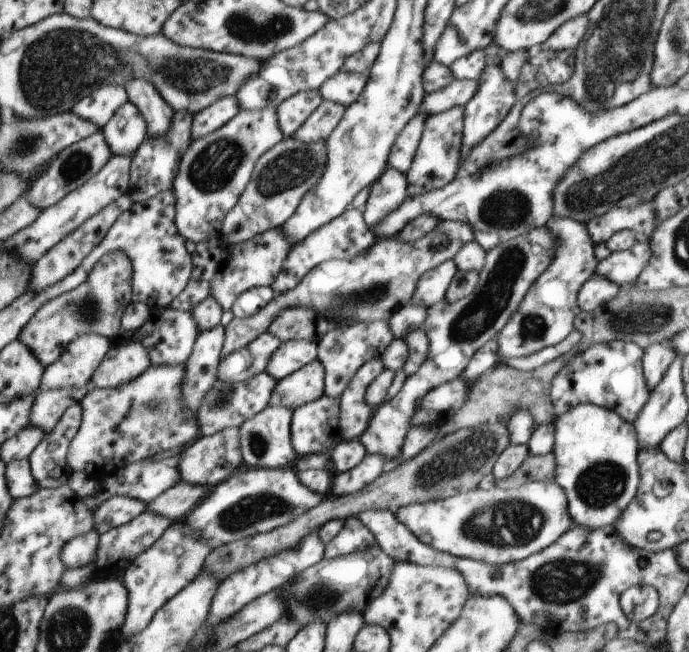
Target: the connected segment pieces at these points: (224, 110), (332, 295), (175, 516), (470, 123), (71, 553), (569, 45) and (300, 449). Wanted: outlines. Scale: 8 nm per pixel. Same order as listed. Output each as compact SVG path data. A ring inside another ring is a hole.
M226 96L216 100L201 112L195 114L192 118L192 128L190 128L190 142L204 138L212 132L216 132L229 122L238 112L241 112L238 106L238 100L232 96Z
M438 221L438 225L434 230L430 230L429 234L414 240L414 242L404 242L400 240L400 236L388 236L376 240L373 246L370 246L363 254L358 254L350 260L328 260L322 262L322 265L316 266L306 274L305 278L296 288L288 290L283 294L276 294L258 314L250 316L250 318L236 318L225 328L225 342L222 350L222 358L226 358L228 354L241 350L253 342L258 336L268 331L270 324L280 315L282 310L286 308L308 308L312 310L318 318L325 318L329 323L333 323L336 327L348 325L349 323L364 323L370 324L376 321L389 321L390 318L399 312L404 306L412 303L412 296L416 292L418 280L436 266L442 264L449 259L454 259L454 256L464 247L466 242L475 241L472 228L465 223L457 221Z
M179 481L161 496L146 504L146 512L160 514L173 523L184 521L190 510L196 507L198 502L209 492L212 487L190 484Z
M501 53L495 56L486 55L486 68L482 70L482 74L478 78L478 90L476 90L474 98L464 106L461 162L464 162L464 158L468 156L468 152L474 146L478 146L478 142L482 142L482 138L486 138L488 134L494 132L494 128L508 116L510 108L517 100L515 85L502 74L502 61Z
M90 530L86 534L80 534L80 536L72 538L70 542L66 542L66 546L62 548L61 553L65 567L82 568L82 566L94 562L96 550L98 550L98 538L97 532Z
M587 14L576 16L562 24L550 37L538 48L538 50L550 50L554 52L576 49L586 34L588 26Z
M323 395L293 411L292 446L298 457L329 455L342 439L339 424L340 400Z

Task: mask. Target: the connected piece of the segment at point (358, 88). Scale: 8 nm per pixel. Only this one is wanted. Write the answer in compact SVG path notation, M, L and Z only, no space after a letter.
M339 71L326 80L318 88L318 92L323 100L332 100L332 102L338 102L344 108L348 108L358 100L358 96L364 91L367 78L368 74Z

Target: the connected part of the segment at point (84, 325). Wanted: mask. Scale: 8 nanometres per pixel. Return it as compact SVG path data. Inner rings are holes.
M124 252L106 254L94 266L88 280L77 289L52 298L38 310L37 314L18 334L20 340L42 366L53 365L65 353L66 346L82 334L100 334L105 338L120 338L121 319L126 306L133 302L133 266Z

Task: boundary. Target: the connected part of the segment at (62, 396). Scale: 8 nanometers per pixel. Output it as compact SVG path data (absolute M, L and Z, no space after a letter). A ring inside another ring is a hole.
M89 386L38 391L30 408L28 426L36 426L38 430L50 433L61 420L66 408L80 403L89 391Z

